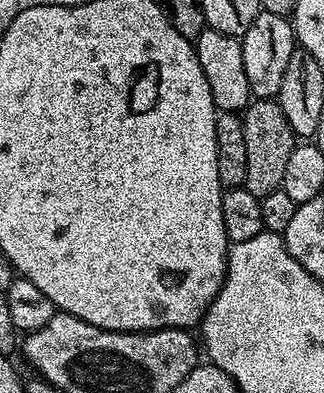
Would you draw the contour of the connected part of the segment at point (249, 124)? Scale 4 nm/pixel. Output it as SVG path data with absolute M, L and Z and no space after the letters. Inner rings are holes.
M256 99L244 108L242 118L246 137L246 177L243 186L254 193L256 199L262 200L270 193L281 190L286 164L290 153L294 153L298 136L290 129L290 121L286 121L286 113L282 113L276 99Z

